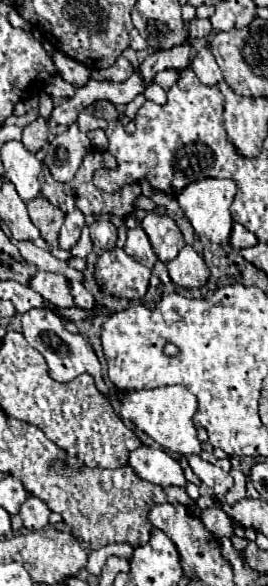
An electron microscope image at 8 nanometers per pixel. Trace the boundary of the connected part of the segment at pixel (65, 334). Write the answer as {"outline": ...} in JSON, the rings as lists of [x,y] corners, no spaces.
{"outline":[[[39,307],[39,309],[29,309],[25,315],[23,315],[23,335],[27,339],[29,345],[33,345],[45,359],[47,359],[47,365],[49,365],[49,373],[55,381],[61,381],[61,383],[67,383],[71,379],[75,379],[77,375],[81,373],[91,373],[95,377],[95,383],[97,383],[97,389],[107,397],[111,395],[109,387],[105,385],[105,381],[101,379],[101,365],[99,365],[99,359],[95,355],[95,351],[91,349],[91,345],[81,337],[81,335],[73,335],[65,329],[63,321],[59,319],[59,315],[49,309],[49,307]]]}

